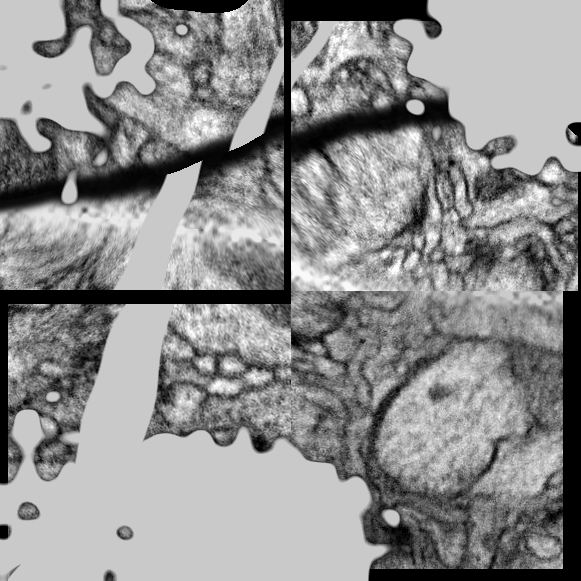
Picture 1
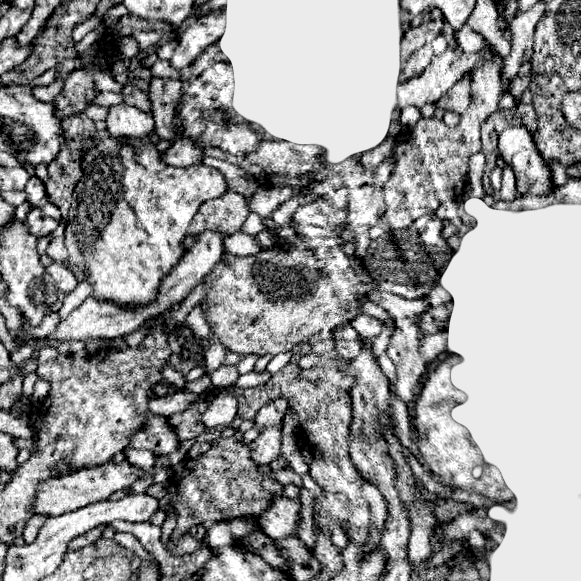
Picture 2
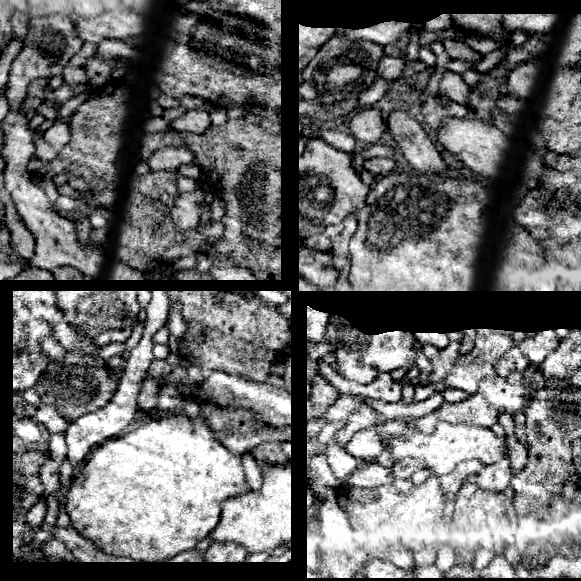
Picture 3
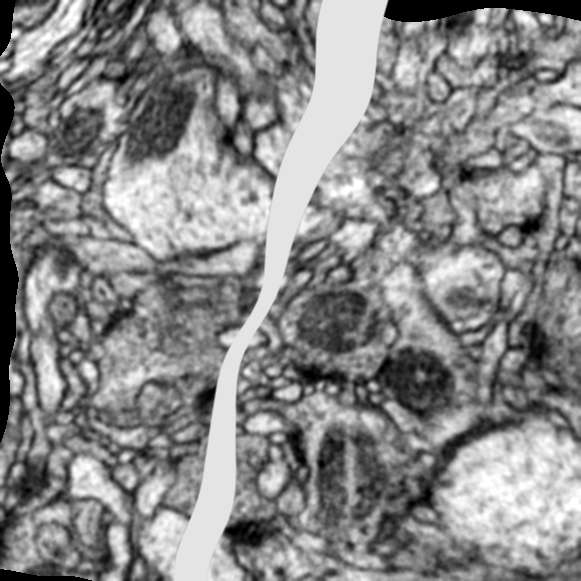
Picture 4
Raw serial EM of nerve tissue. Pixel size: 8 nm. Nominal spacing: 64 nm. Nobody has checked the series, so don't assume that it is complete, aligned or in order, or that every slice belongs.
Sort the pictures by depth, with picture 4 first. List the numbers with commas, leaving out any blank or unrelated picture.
4, 3, 1, 2

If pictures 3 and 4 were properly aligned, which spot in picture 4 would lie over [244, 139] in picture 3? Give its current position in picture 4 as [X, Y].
[325, 409]

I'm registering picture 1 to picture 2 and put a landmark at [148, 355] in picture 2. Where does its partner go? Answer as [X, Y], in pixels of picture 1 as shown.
[48, 318]

